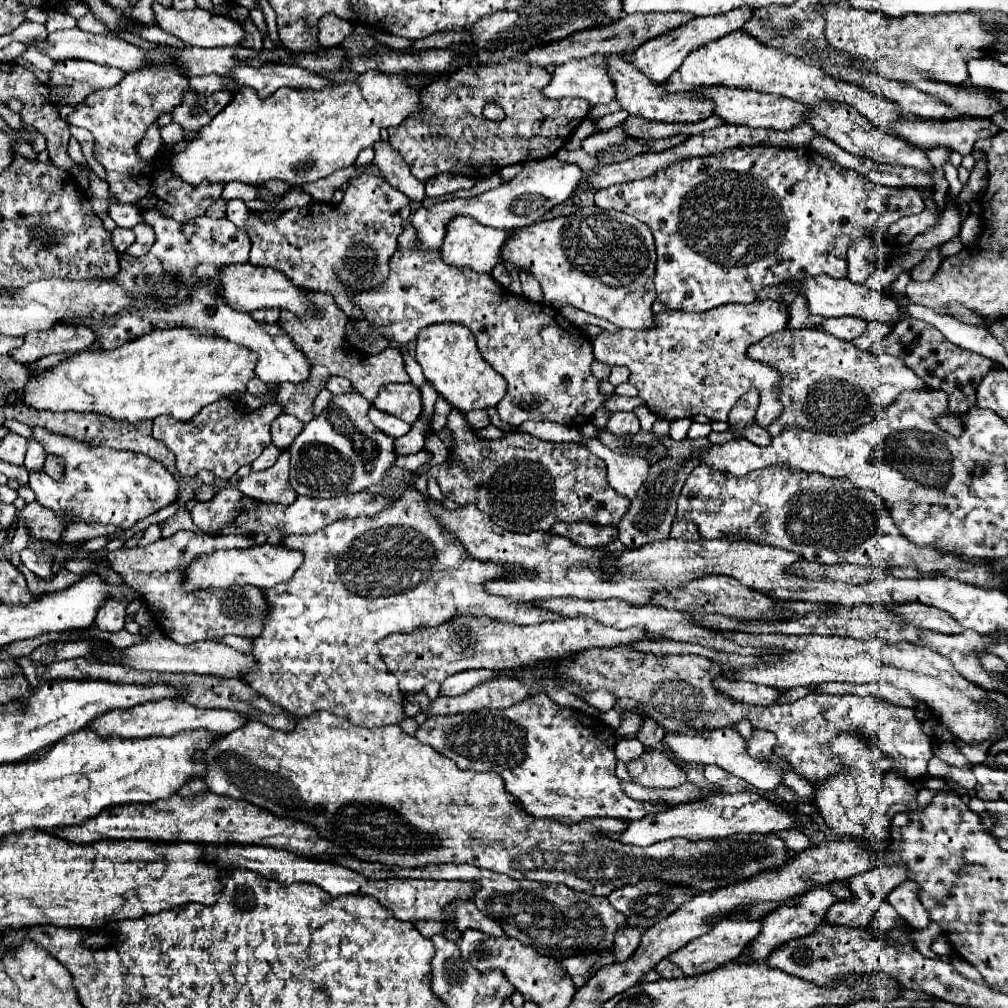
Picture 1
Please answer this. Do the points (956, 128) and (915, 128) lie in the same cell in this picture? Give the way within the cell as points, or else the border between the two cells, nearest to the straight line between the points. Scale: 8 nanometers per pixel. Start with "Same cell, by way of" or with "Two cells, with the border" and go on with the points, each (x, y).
Same cell, by way of (936, 130)

